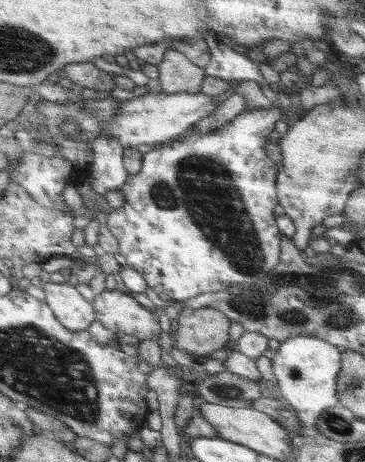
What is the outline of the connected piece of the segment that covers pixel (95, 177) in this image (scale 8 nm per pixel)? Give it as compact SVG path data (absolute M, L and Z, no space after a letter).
M101 132L95 141L88 143L93 148L95 158L88 174L95 193L104 195L110 189L121 187L128 178L124 166L125 148L115 141L109 132Z

